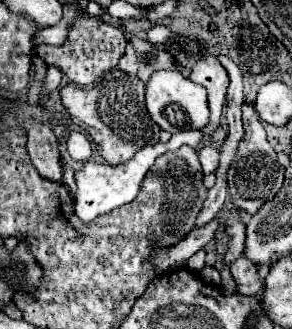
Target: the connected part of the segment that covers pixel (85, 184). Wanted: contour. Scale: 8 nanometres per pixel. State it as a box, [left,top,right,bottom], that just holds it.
[74,129,207,222]

